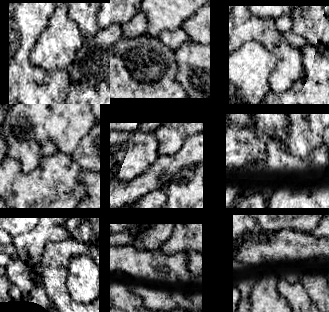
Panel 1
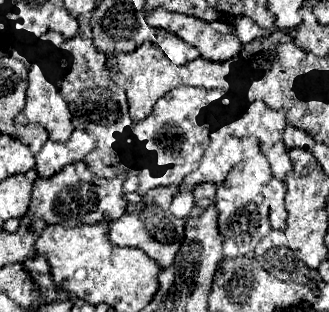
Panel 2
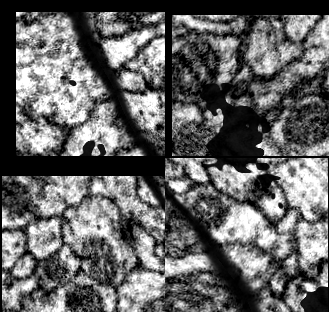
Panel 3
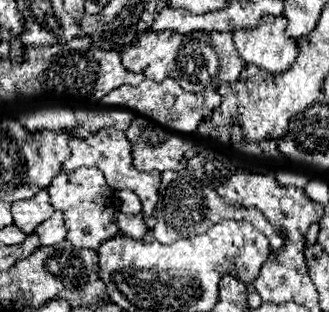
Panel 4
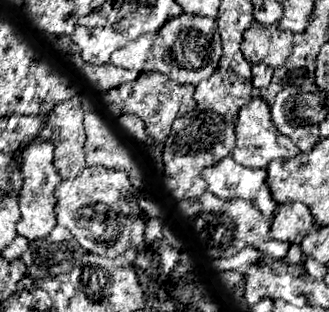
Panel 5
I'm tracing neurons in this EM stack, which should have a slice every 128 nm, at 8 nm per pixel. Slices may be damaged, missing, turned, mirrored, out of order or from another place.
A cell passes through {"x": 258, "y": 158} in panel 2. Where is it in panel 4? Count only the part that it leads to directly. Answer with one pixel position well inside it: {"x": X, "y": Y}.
{"x": 111, "y": 152}

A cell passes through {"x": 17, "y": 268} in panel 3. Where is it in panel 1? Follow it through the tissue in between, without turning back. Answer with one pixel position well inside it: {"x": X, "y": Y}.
{"x": 110, "y": 33}

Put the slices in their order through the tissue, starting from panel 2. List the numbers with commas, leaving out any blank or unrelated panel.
2, 5, 3, 4, 1

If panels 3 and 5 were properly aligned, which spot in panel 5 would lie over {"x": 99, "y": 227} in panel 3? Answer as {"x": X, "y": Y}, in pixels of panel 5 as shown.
{"x": 106, "y": 198}

